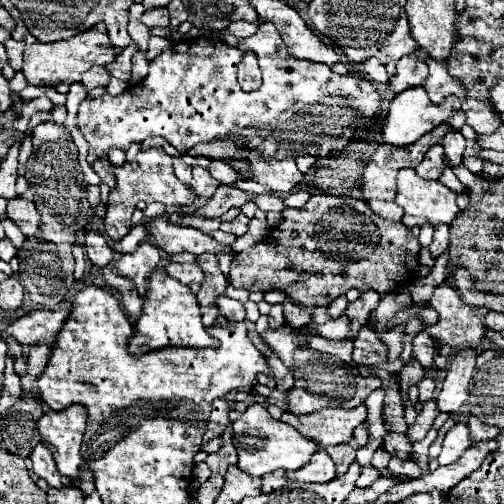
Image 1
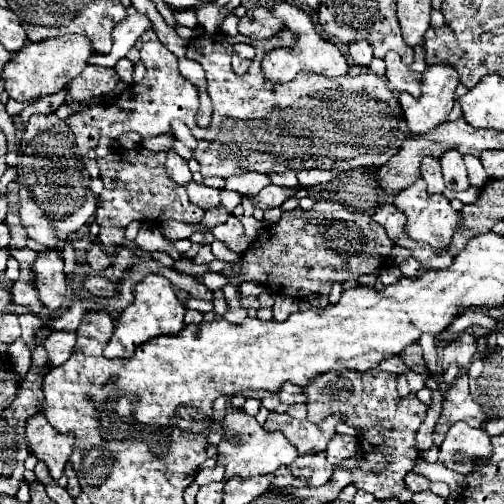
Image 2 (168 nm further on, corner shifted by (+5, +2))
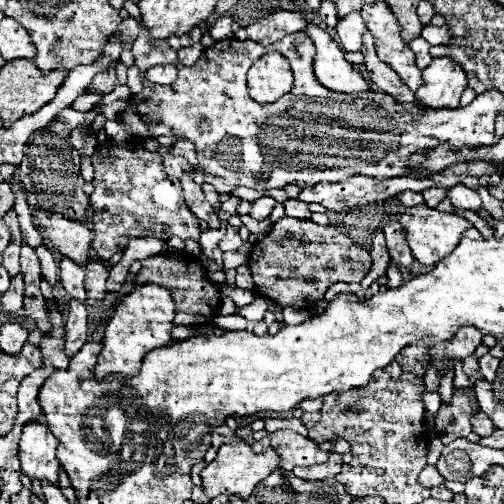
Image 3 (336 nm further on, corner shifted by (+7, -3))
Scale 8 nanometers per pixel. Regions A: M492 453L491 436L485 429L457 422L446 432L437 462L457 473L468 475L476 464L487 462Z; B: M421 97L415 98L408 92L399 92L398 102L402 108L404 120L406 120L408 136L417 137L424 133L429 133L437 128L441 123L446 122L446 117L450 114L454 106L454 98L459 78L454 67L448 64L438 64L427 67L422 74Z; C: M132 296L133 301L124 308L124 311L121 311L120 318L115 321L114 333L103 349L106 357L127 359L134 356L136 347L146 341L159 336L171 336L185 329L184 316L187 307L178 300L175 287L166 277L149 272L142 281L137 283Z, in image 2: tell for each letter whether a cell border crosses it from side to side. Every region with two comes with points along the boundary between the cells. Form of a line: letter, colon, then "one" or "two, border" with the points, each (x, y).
A: one
B: one
C: one

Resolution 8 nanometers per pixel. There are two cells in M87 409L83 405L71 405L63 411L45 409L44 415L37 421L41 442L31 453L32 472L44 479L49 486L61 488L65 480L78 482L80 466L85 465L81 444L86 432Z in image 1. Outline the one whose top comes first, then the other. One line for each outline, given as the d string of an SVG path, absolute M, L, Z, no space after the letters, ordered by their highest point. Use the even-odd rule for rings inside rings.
M71 405L63 411L45 409L37 421L41 442L49 447L60 476L78 482L80 466L85 465L81 444L86 432L87 409Z
M39 442L39 444L34 447L30 458L33 462L32 472L36 473L39 478L44 479L49 486L61 488L64 485L65 479L63 479L57 471L53 455L47 445Z

